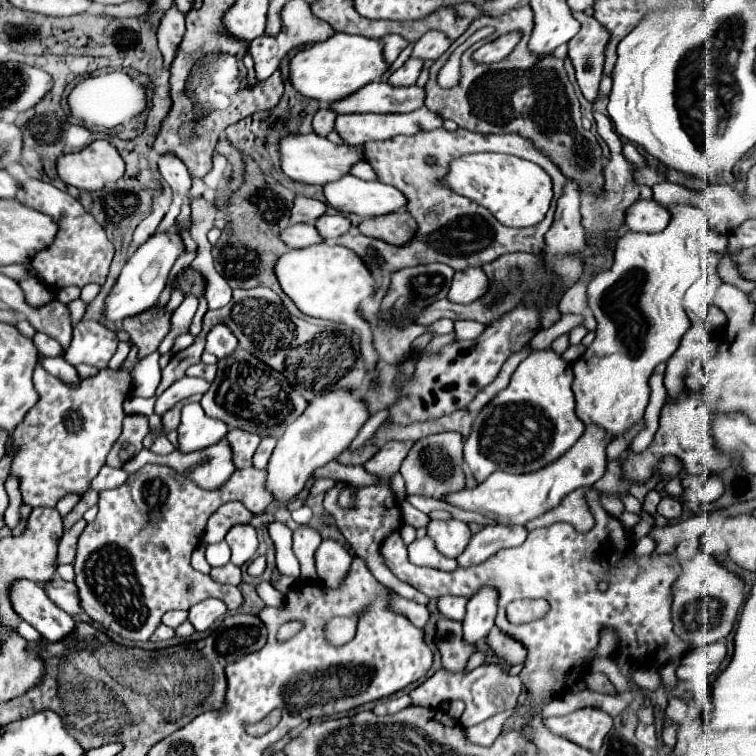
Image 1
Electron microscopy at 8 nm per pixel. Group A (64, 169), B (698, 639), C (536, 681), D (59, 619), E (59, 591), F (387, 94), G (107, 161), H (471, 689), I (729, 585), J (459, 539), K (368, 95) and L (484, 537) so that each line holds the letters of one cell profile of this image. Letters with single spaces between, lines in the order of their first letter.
A G
B I
C
D
E
F K
H
J
L

